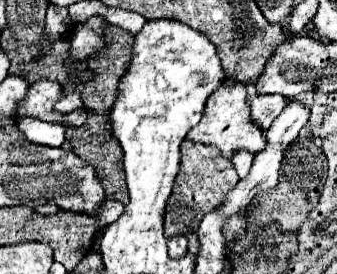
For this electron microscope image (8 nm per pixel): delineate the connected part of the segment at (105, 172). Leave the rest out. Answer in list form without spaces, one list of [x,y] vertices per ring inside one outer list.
[[[95,113],[89,115],[87,119],[89,121],[81,127],[67,127],[67,133],[69,133],[67,139],[73,145],[73,153],[95,167],[99,181],[105,185],[107,199],[119,199],[119,201],[129,199],[127,185],[125,185],[125,171],[123,171],[123,149],[121,149],[117,137],[113,137],[109,121],[103,115],[95,115]]]

